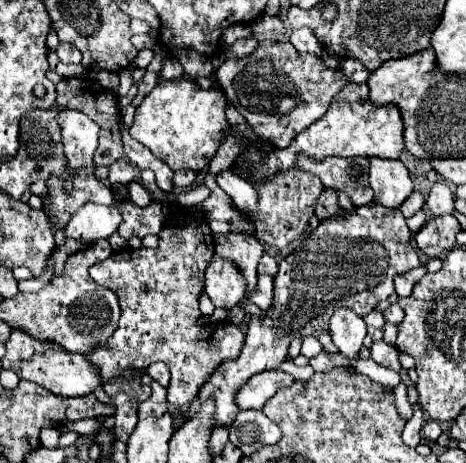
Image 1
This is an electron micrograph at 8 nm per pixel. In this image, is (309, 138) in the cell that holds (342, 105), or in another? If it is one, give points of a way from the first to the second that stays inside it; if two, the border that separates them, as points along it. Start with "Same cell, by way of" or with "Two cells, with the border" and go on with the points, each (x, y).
Same cell, by way of (330, 135)

